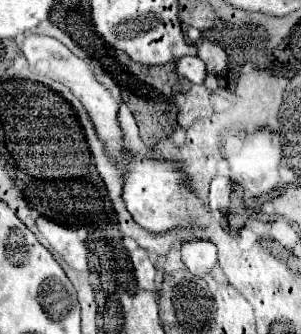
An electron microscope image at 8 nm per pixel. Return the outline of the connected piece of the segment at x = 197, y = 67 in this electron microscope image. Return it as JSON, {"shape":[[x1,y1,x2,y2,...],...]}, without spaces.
{"shape":[[183,57,177,61,177,73,181,77,187,77,191,83,199,85,205,81,207,77,207,71,205,71,205,65,199,57]]}

